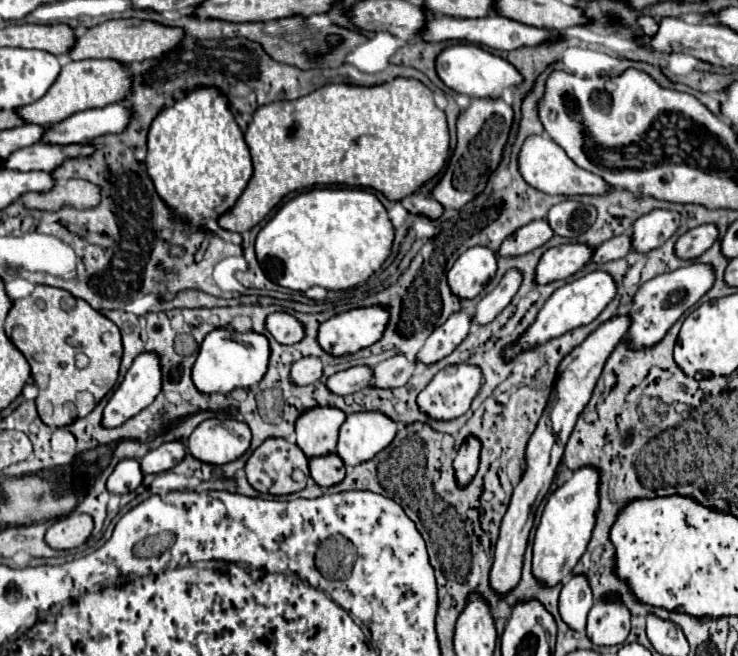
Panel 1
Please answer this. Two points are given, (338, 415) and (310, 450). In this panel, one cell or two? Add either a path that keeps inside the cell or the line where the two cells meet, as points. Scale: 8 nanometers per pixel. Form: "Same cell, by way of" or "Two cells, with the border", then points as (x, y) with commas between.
Same cell, by way of (310, 449)

